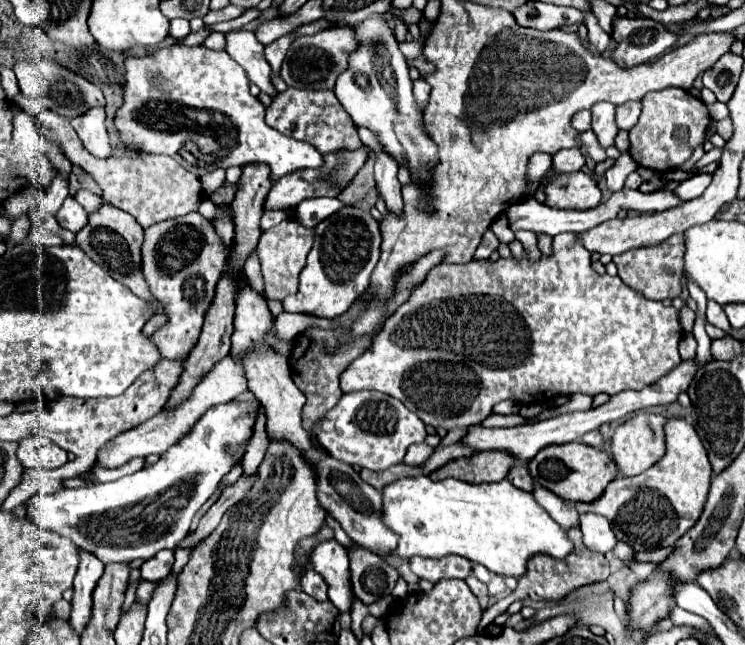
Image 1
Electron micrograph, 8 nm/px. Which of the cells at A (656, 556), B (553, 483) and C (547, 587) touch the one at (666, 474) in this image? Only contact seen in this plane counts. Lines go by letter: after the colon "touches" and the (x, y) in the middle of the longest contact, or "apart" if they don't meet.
A: touches (654, 549)
B: touches (596, 498)
C: touches (587, 546)

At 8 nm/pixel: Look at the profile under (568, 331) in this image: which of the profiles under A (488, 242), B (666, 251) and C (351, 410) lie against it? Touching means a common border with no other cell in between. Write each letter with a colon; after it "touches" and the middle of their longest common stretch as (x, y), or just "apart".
A: touches (479, 260)
B: touches (637, 290)
C: touches (390, 396)

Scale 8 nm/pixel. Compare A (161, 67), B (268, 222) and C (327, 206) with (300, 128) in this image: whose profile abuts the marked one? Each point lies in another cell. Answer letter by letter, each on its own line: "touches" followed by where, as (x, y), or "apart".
A: touches (289, 136)
B: apart
C: apart

